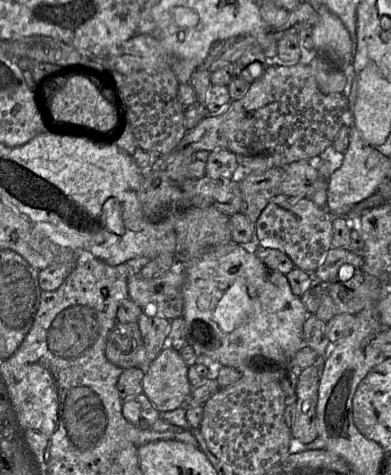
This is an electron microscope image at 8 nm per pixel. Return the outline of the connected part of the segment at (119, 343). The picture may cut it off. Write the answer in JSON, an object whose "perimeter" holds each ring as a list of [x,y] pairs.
{"perimeter":[[[117,322],[108,334],[105,355],[123,370],[139,367],[144,360],[144,342],[138,322]]]}

